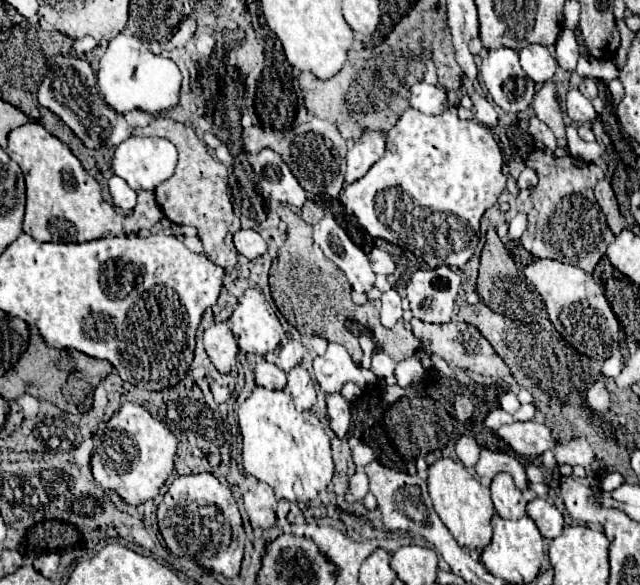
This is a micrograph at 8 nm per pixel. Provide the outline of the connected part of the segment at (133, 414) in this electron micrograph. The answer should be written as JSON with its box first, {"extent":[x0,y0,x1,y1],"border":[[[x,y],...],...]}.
{"extent":[91,404,177,506],"border":[[[125,404],[119,414],[99,426],[91,456],[91,472],[99,486],[113,490],[127,504],[139,506],[159,496],[161,486],[173,472],[175,452],[177,438],[169,428],[165,428],[165,424],[155,420],[139,404]]]}

